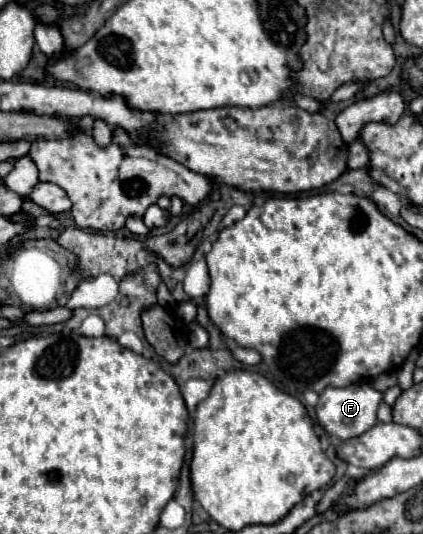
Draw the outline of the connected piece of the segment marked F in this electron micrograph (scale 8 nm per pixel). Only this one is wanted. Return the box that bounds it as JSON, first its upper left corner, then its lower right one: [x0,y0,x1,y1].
[316,383,382,441]

